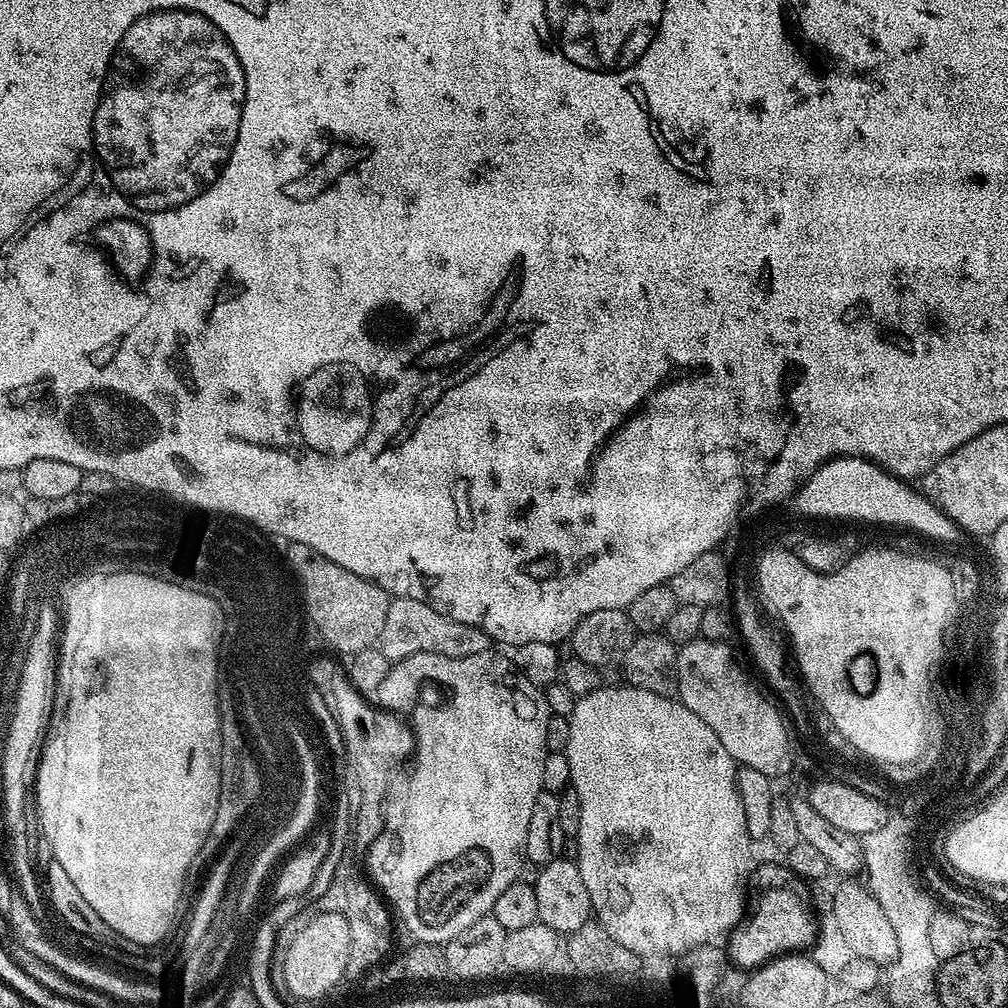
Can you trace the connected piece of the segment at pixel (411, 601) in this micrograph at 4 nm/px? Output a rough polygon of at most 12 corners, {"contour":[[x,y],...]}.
{"contour":[[426,600],[388,601],[378,646],[393,662],[423,652],[489,651],[474,626]]}

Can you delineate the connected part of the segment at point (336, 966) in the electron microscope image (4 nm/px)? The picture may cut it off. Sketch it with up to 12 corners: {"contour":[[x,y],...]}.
{"contour":[[318,913],[283,960],[297,1001],[345,979],[351,922]]}

